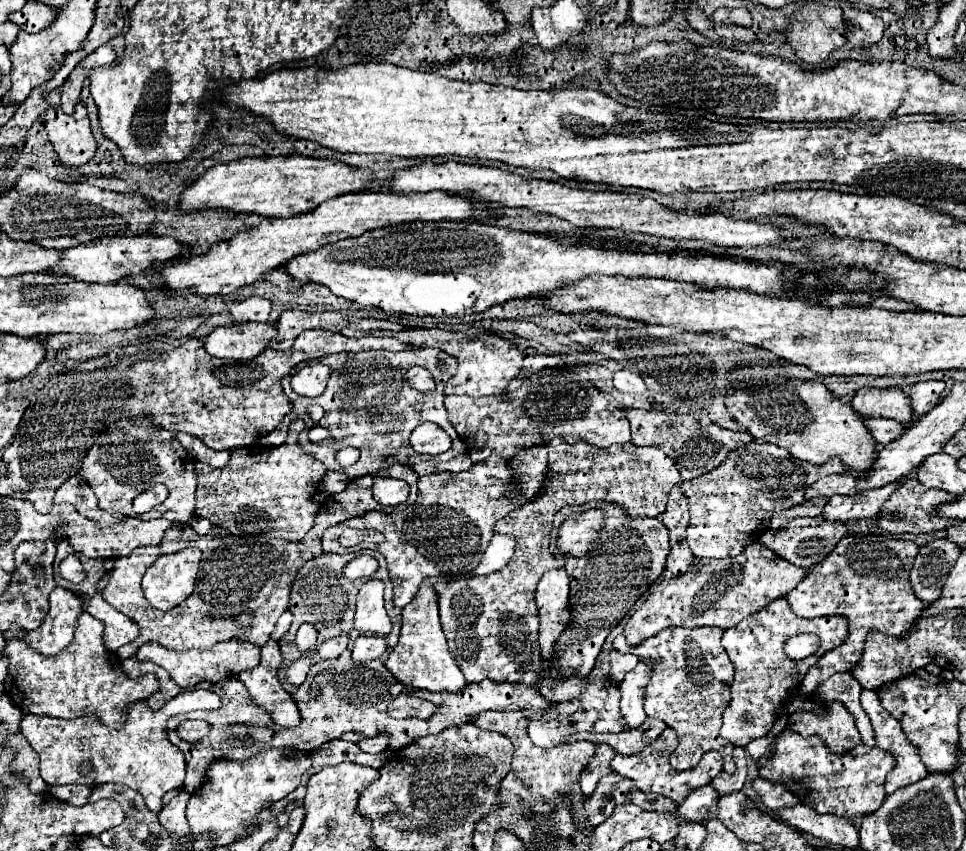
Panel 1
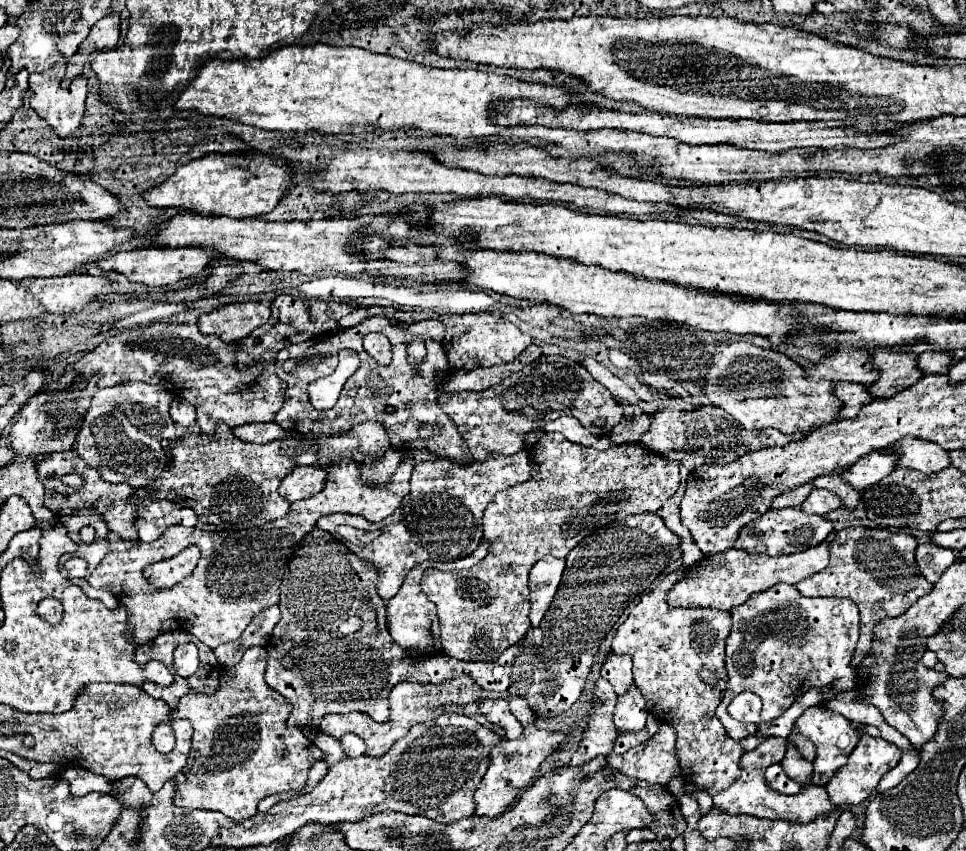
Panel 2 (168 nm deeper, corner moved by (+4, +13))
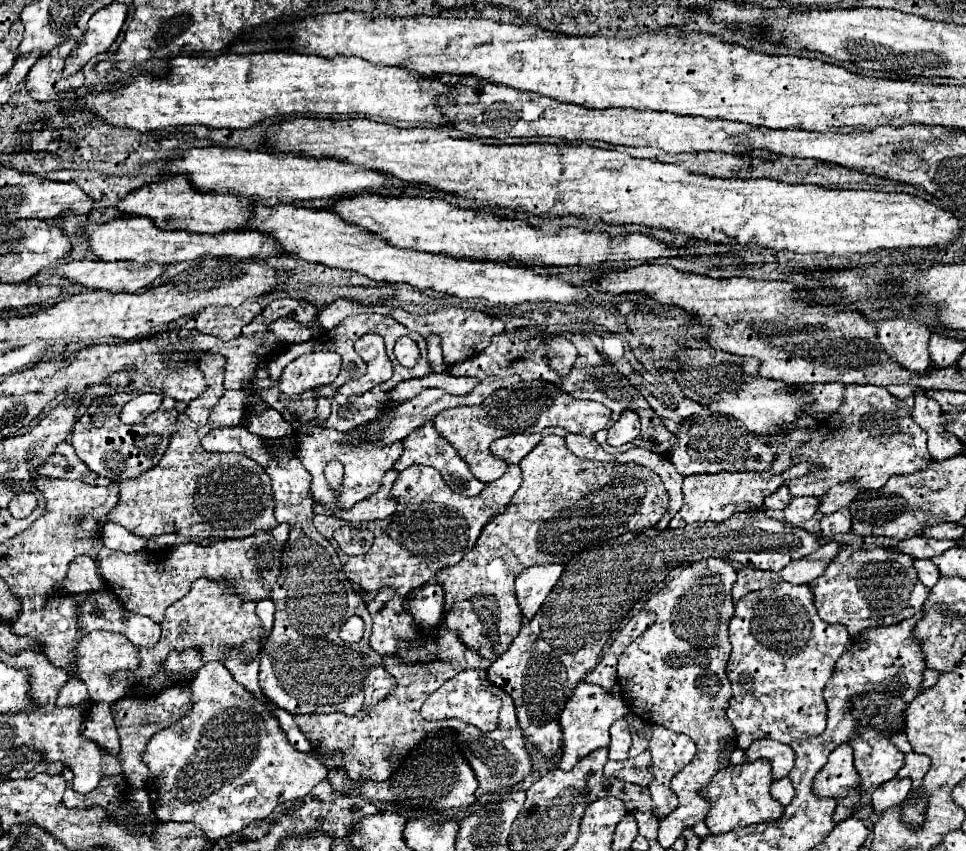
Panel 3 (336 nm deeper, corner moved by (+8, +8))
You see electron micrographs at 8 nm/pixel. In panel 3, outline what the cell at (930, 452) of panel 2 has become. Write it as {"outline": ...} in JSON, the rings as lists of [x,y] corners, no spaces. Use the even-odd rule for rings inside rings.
{"outline":[[[872,384],[848,386],[848,390],[844,394],[844,406],[838,410],[838,414],[828,418],[828,422],[820,422],[812,440],[804,448],[800,448],[798,454],[800,456],[794,456],[794,462],[810,460],[810,462],[816,462],[816,466],[820,466],[820,470],[816,474],[808,474],[806,478],[798,478],[798,480],[788,482],[788,488],[794,496],[818,496],[818,498],[822,494],[826,494],[838,482],[856,480],[858,488],[862,488],[862,490],[868,490],[868,488],[878,490],[892,476],[916,474],[916,472],[926,470],[932,464],[932,458],[930,458],[928,448],[926,448],[926,434],[912,420],[906,404],[902,400],[894,398],[886,388],[872,386]]]}

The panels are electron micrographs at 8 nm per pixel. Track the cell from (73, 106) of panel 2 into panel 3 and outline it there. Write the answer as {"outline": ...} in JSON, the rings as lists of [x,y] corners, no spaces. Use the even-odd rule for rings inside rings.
{"outline":[[[64,42],[52,54],[46,54],[40,58],[26,78],[26,90],[28,94],[38,102],[50,102],[58,100],[58,96],[66,88],[80,88],[84,82],[82,74],[72,74],[68,80],[62,78],[64,60],[70,54],[70,50],[76,46],[76,42]]]}

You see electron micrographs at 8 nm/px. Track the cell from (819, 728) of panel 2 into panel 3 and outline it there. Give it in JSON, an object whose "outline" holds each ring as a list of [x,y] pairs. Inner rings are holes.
{"outline":[[[846,742],[846,744],[840,744],[840,746],[834,748],[834,752],[828,756],[826,766],[816,774],[816,778],[814,778],[814,794],[818,798],[826,798],[828,796],[828,798],[834,798],[838,802],[836,816],[834,818],[836,818],[836,822],[840,822],[840,820],[848,818],[848,814],[854,812],[854,806],[860,800],[860,794],[858,792],[856,794],[850,794],[858,784],[860,784],[858,782],[858,774],[856,774],[854,764],[852,764],[852,746]]]}

